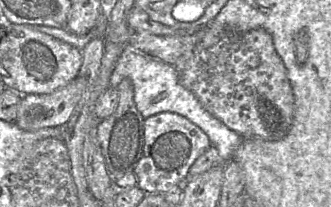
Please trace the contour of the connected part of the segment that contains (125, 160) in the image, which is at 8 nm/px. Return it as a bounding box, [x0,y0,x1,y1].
[97,79,144,190]

